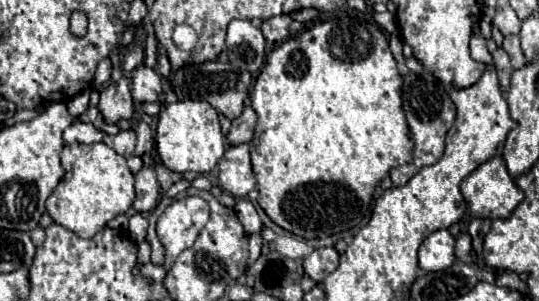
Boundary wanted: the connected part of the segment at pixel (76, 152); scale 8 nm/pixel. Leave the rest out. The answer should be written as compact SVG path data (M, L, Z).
M101 142L75 146L67 144L61 152L61 164L65 168L65 176L47 198L45 206L57 224L73 230L79 238L93 238L111 218L127 212L133 204L133 174L127 168L125 158L113 148Z

